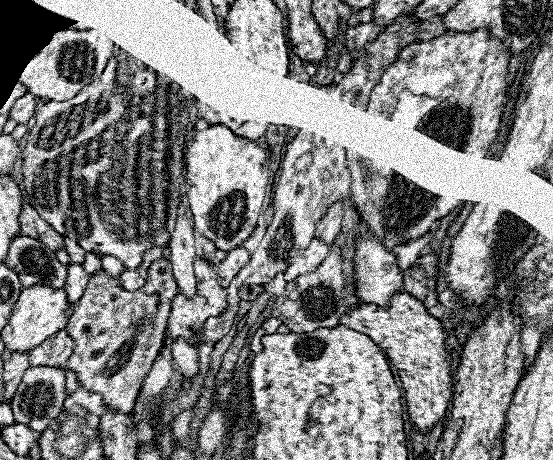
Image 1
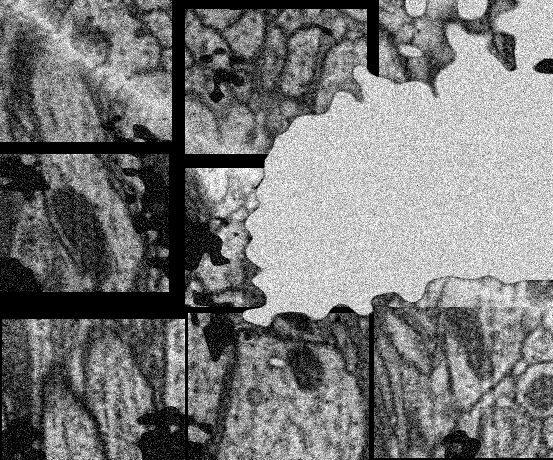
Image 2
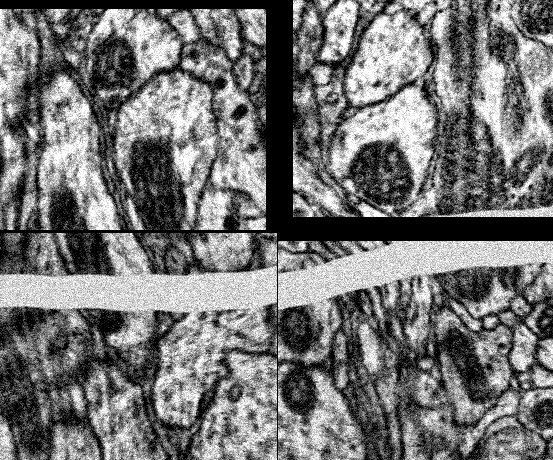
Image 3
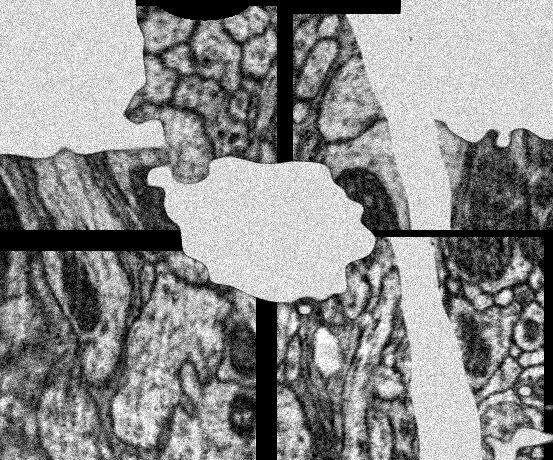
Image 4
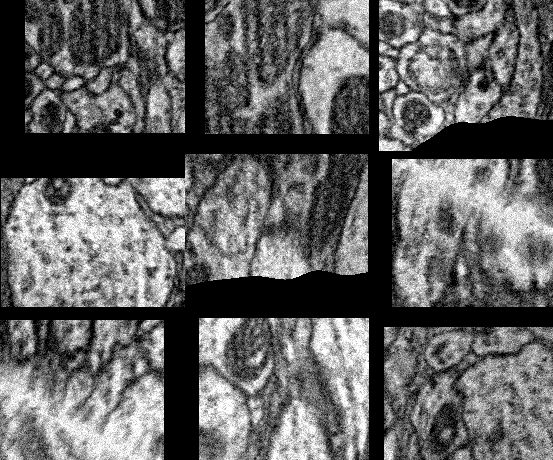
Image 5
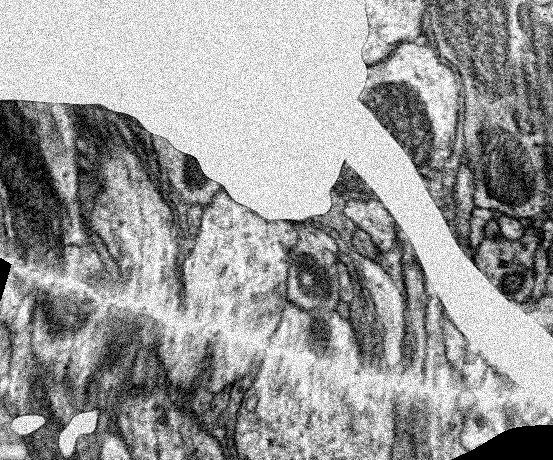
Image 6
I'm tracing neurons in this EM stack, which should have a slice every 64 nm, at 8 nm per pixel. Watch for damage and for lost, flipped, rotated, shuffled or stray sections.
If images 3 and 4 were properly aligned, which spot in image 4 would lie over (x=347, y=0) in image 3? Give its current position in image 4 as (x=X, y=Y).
(x=327, y=43)

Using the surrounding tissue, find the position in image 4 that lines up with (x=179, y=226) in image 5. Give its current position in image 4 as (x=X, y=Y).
(x=133, y=450)

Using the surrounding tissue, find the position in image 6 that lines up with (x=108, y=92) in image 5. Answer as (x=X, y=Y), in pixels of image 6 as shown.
(x=501, y=233)

